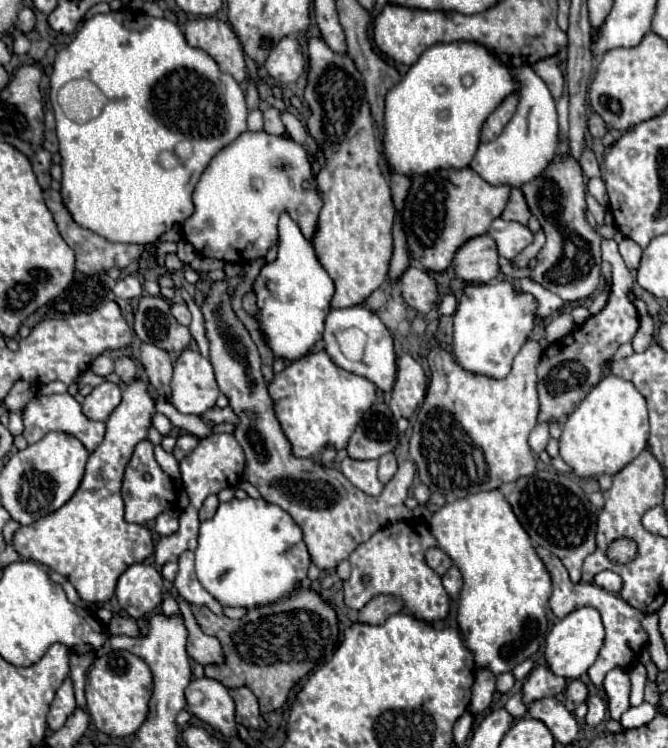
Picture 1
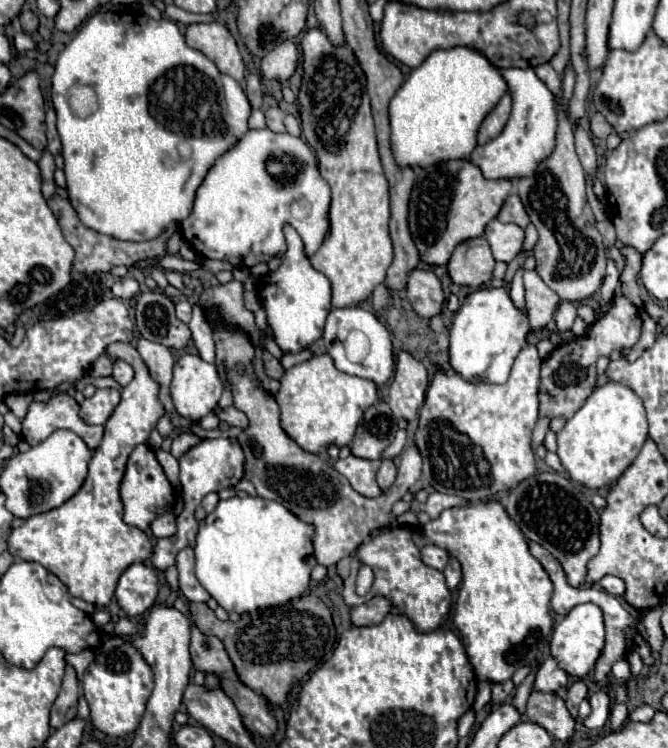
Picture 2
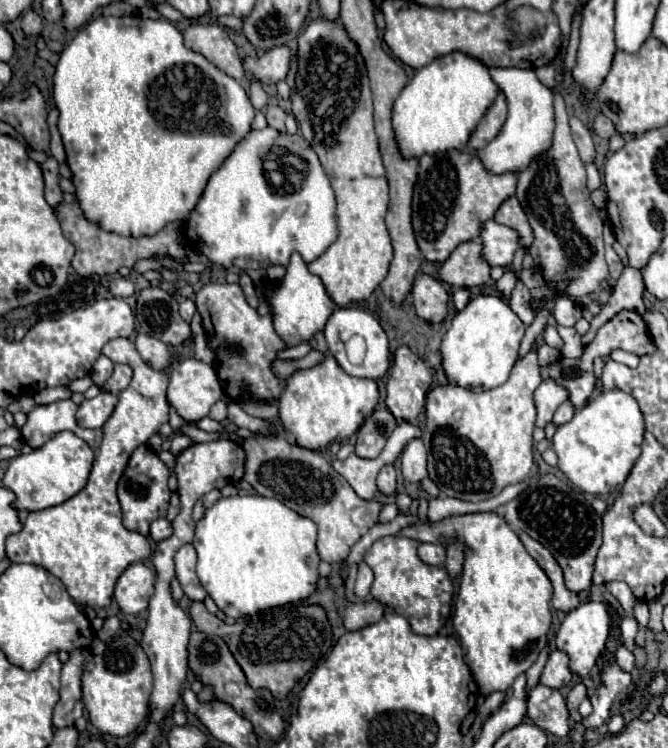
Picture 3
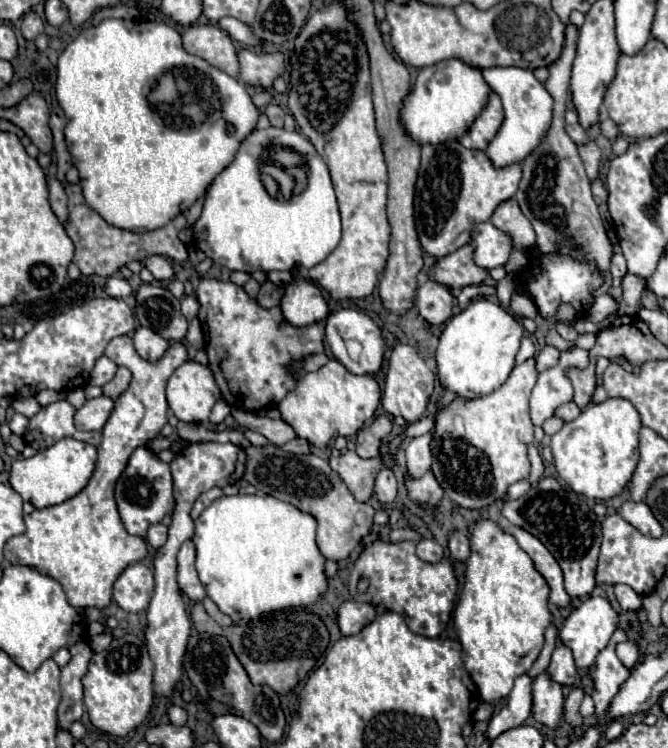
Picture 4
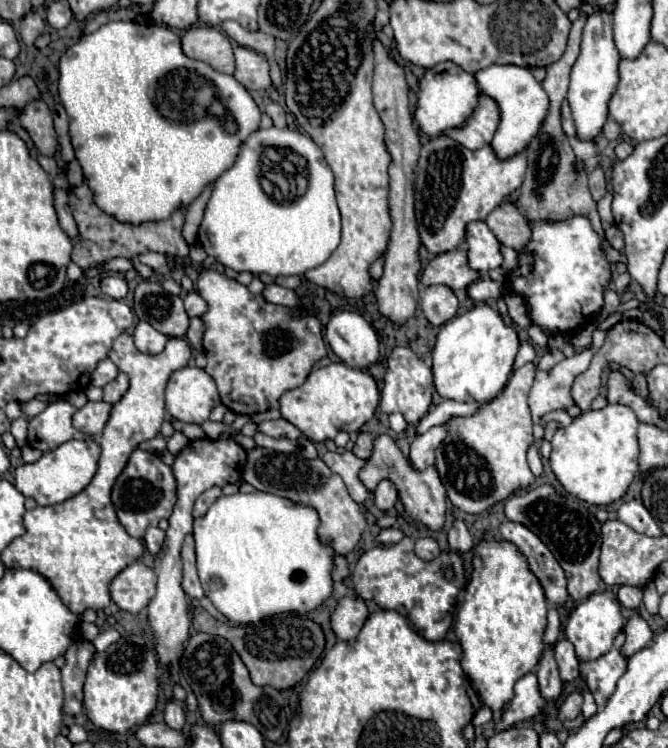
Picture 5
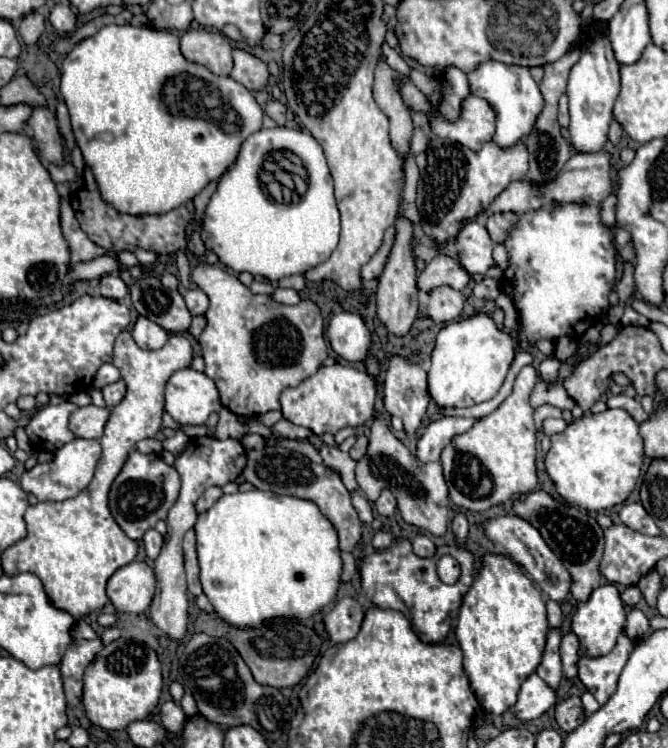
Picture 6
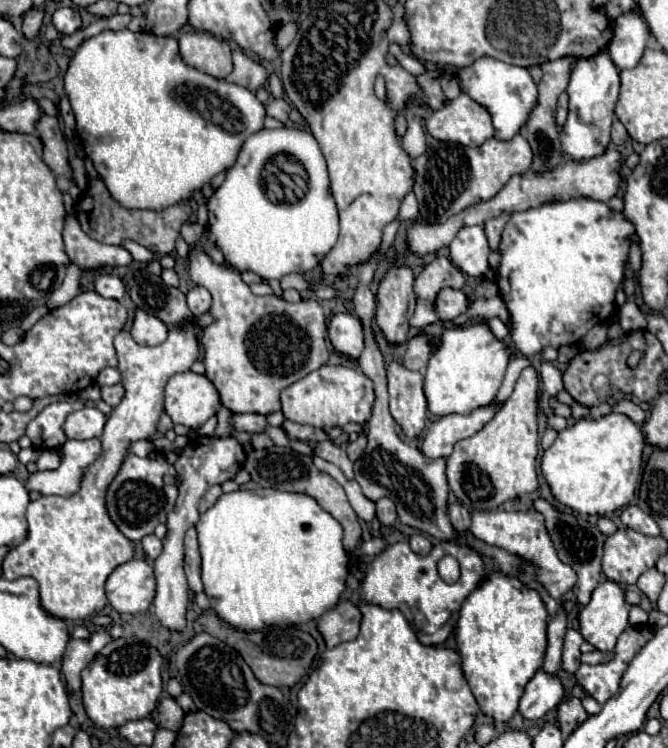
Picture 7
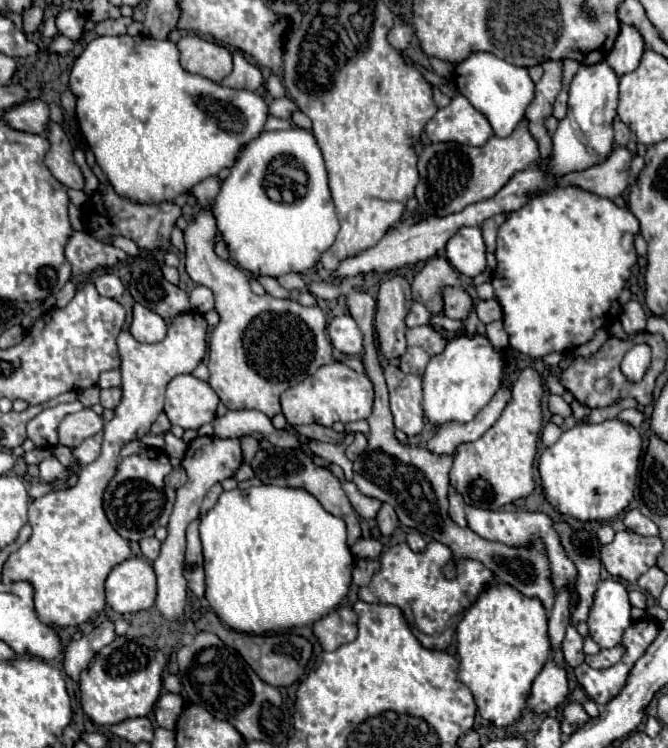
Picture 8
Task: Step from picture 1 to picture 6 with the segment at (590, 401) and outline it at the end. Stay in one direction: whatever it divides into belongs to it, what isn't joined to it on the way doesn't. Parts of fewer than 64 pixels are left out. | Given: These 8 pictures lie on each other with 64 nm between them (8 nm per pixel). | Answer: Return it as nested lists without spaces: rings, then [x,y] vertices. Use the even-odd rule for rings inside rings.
[[[608,408],[600,414],[584,414],[582,418],[574,420],[566,426],[564,432],[552,436],[552,448],[546,454],[546,470],[554,480],[560,496],[586,510],[606,510],[614,504],[624,502],[636,486],[642,462],[644,452],[642,438],[638,434],[638,422],[622,408]]]

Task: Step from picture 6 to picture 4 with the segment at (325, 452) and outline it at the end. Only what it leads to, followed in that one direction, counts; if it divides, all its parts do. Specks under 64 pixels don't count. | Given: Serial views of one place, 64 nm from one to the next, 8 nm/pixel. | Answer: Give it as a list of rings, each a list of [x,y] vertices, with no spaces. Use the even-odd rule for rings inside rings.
[[[346,450],[338,458],[330,456],[330,466],[334,472],[338,472],[342,476],[342,480],[346,482],[346,486],[350,488],[350,492],[354,494],[356,500],[368,502],[370,496],[374,494],[376,474],[384,466],[384,456],[362,460],[360,456],[356,456],[356,452]]]

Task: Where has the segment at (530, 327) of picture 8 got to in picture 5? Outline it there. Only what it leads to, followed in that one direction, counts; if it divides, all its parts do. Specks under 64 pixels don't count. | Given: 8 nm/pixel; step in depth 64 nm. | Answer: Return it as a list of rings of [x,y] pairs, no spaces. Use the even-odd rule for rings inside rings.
[[[574,216],[566,222],[556,224],[530,222],[530,228],[532,228],[532,240],[528,242],[526,248],[518,250],[520,266],[508,274],[508,288],[526,300],[534,324],[538,324],[544,330],[572,334],[574,330],[592,322],[592,314],[602,306],[604,288],[612,278],[610,264],[606,262],[606,256],[600,248],[600,238],[596,236],[596,232],[592,230],[590,222],[584,216]]]

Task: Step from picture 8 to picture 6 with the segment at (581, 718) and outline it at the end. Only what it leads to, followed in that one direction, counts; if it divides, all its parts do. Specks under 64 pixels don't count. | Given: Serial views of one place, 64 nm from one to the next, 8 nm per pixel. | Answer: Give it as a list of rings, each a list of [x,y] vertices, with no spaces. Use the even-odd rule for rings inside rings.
[[[570,696],[556,706],[556,722],[564,732],[576,730],[584,720],[586,720],[586,714],[578,696]]]

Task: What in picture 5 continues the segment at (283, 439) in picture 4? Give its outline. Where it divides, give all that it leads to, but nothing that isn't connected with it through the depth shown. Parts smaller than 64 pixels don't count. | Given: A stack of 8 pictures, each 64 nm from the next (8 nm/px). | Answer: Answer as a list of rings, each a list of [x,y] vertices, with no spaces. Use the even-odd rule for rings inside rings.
[[[280,418],[280,420],[264,420],[264,422],[258,422],[258,432],[270,436],[270,438],[290,438],[290,440],[296,440],[300,436],[298,428],[292,426],[288,420]]]

